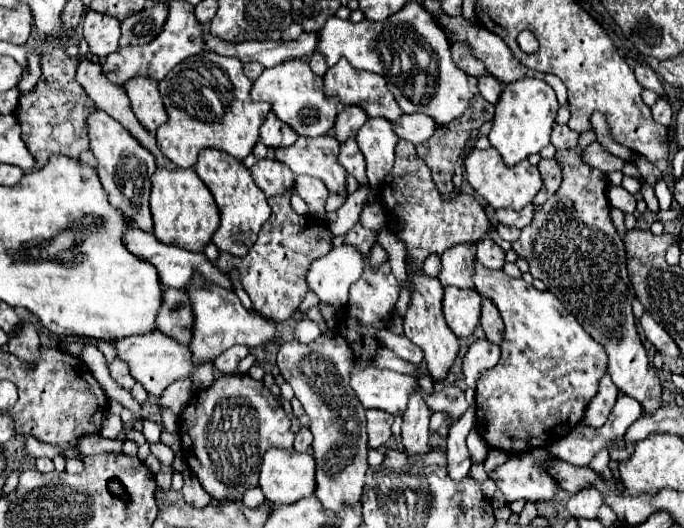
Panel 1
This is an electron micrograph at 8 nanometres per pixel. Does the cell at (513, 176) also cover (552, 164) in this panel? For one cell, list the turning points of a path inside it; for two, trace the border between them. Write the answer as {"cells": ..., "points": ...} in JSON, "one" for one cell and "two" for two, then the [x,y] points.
{"cells":"two","points":[[533,203],[534,199],[539,195],[539,192],[542,190],[543,187],[543,179],[540,170],[538,169],[538,166]]}

